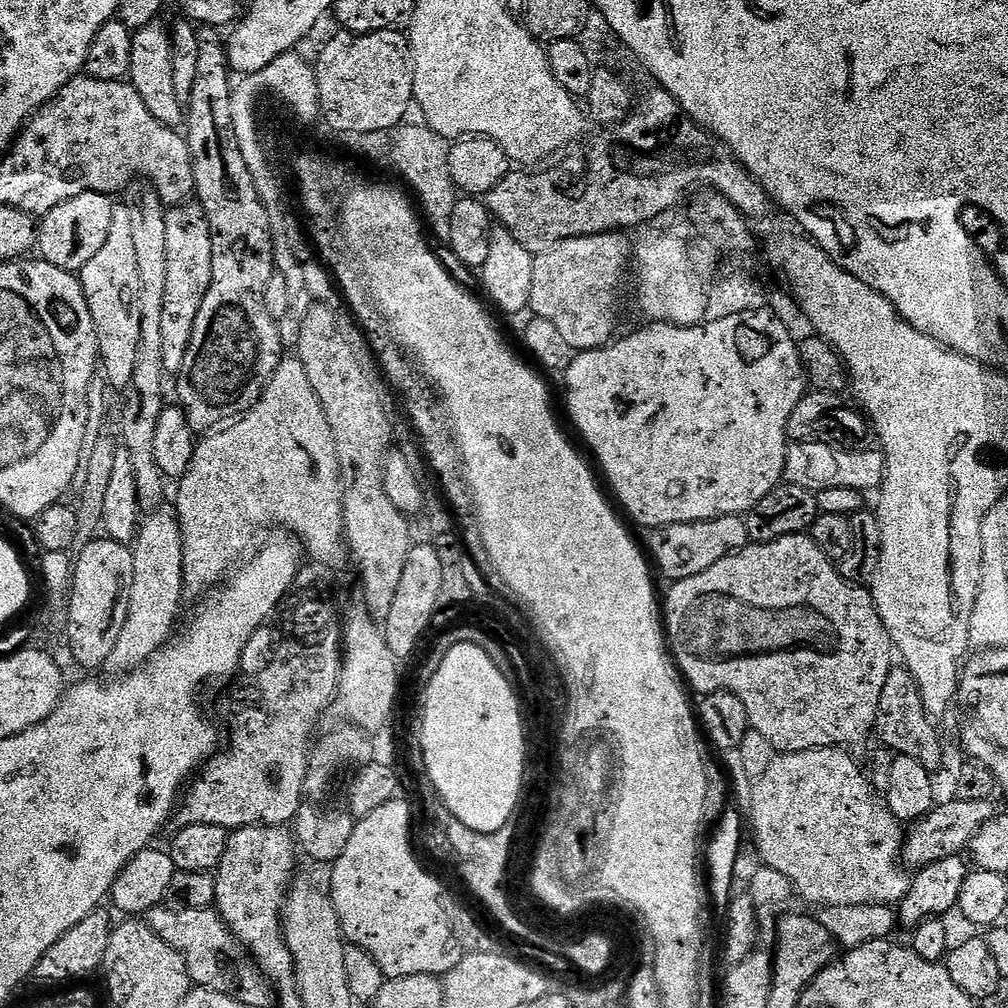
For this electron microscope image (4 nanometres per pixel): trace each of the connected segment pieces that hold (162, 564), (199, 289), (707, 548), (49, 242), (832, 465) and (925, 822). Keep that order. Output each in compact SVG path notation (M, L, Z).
M161 506L149 511L143 519L134 541L134 586L130 586L130 610L122 634L106 665L112 674L127 674L140 667L165 644L173 639L177 631L176 619L180 616L180 603L186 597L182 554L184 543L180 533L180 520L171 507Z
M189 202L182 208L167 209L166 218L166 303L162 306L162 362L165 373L180 371L182 358L190 346L190 334L194 334L194 318L202 310L202 298L210 283L210 257L212 254L212 228L204 217L199 203Z
M743 515L719 516L713 520L699 520L689 524L667 524L661 528L651 529L650 536L652 536L651 563L655 571L657 573L660 571L668 582L694 578L694 574L710 570L710 566L747 548L750 543Z
M83 192L74 194L74 198L66 198L54 210L50 210L39 221L39 259L46 261L50 266L58 266L58 270L78 274L97 254L106 246L106 238L110 238L110 222L112 221L112 209L114 200L111 195L102 192Z
M810 439L789 443L784 459L783 479L794 486L818 493L830 487L852 487L856 491L868 494L870 490L879 489L884 482L883 451L865 450L858 454L846 454L841 446L833 446L819 439Z
M949 798L948 801L937 803L931 812L927 812L921 820L915 821L907 829L904 846L900 850L903 867L908 870L919 870L930 866L930 862L942 862L942 858L961 855L967 849L968 843L998 815L992 800L982 802L966 802Z

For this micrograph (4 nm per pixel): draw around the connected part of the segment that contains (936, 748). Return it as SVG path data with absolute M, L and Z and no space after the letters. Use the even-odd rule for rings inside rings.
M894 666L886 674L886 686L882 686L882 698L878 698L878 714L874 725L875 735L880 735L879 743L885 748L893 748L897 756L914 758L922 762L926 770L933 774L940 768L940 736L936 733L933 717L929 716L918 690L918 682L903 666Z

